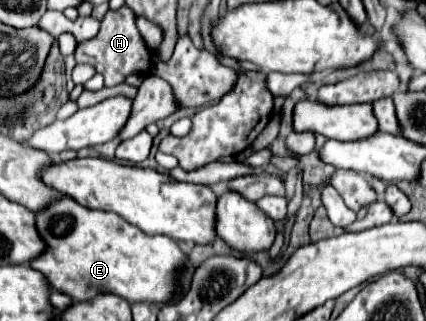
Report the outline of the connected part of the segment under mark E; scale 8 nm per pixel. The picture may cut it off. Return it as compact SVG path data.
M71 197L53 203L35 217L41 237L49 241L49 253L33 261L31 267L45 273L51 287L73 297L73 301L111 293L129 303L169 303L181 295L179 277L189 259L173 239L145 235L117 213L87 209Z

